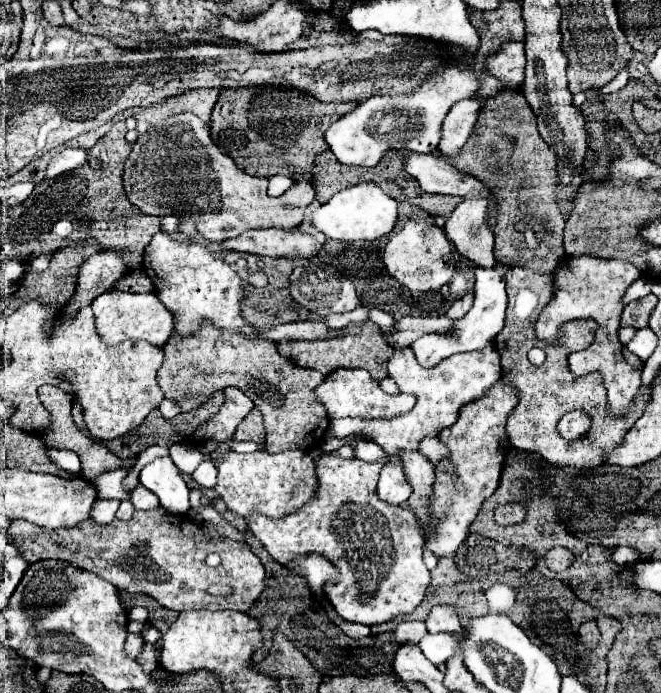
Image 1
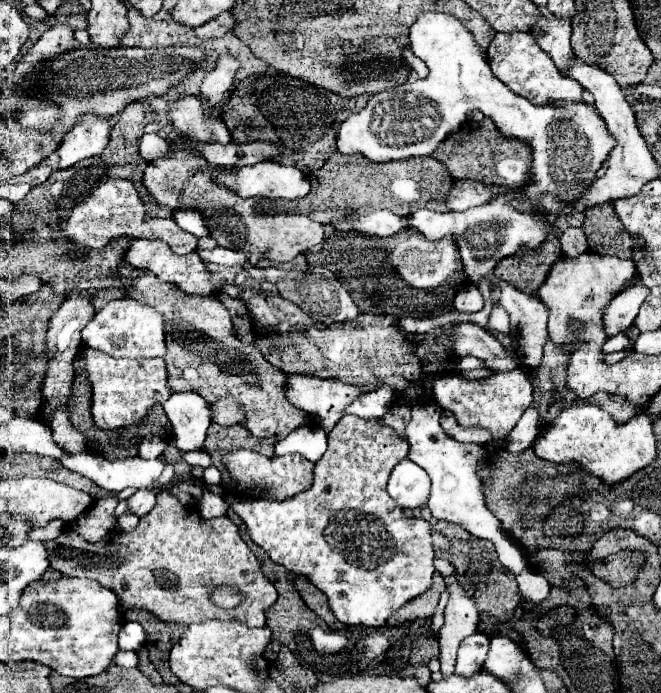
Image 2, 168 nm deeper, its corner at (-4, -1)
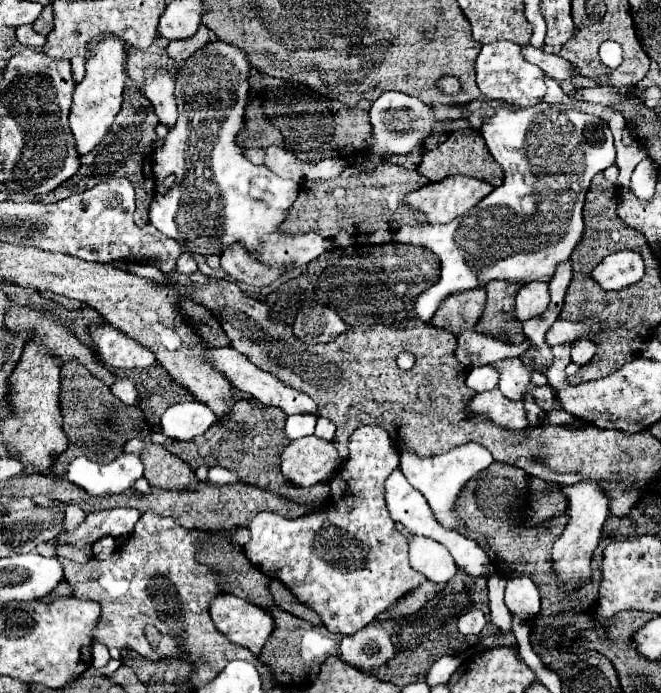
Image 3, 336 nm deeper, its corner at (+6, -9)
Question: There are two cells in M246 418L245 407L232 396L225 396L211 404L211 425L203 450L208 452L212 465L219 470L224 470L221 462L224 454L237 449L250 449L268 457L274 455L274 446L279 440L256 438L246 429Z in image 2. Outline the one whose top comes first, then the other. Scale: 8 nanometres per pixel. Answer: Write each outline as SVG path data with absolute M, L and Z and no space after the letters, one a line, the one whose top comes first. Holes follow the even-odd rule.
M225 396L223 399L211 404L211 424L219 426L234 426L246 423L245 407L232 396Z
M211 424L207 431L203 450L211 456L212 465L219 470L224 470L221 460L227 452L250 449L272 457L274 446L278 441L277 438L256 438L243 424L229 427Z

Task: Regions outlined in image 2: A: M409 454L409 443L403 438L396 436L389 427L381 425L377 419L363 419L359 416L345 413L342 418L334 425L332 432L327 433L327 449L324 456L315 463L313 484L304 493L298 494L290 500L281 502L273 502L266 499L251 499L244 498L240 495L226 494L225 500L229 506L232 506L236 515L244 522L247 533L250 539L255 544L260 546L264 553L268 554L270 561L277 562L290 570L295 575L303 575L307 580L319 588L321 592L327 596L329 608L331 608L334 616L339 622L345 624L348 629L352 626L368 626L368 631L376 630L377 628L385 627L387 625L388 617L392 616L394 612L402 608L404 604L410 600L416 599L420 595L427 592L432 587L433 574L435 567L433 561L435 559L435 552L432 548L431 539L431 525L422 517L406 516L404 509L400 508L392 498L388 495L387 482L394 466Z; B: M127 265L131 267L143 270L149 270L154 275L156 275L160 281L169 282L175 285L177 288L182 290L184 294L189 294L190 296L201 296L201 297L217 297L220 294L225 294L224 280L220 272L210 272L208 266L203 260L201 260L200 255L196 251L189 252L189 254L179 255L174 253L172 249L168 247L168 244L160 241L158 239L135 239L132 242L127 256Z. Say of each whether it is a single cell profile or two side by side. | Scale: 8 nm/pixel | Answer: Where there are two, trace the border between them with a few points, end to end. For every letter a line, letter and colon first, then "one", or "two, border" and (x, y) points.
A: one
B: one

